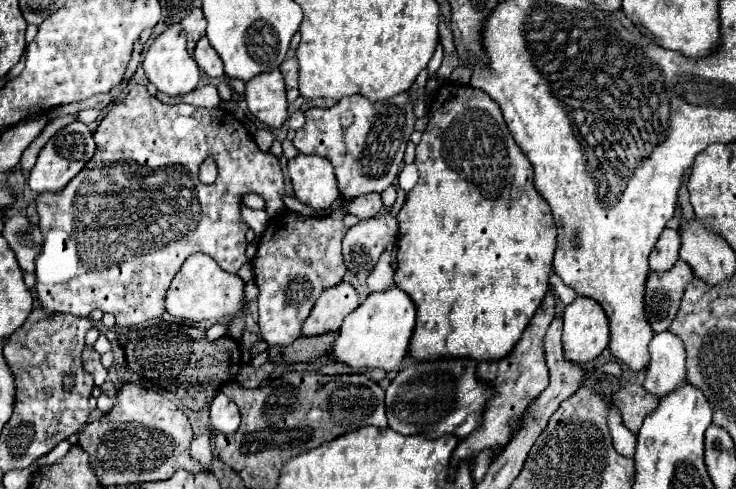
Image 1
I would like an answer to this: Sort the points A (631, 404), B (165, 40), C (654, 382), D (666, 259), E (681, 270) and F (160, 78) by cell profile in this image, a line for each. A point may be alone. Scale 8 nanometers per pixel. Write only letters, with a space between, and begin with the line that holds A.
A
B F
C
D
E

